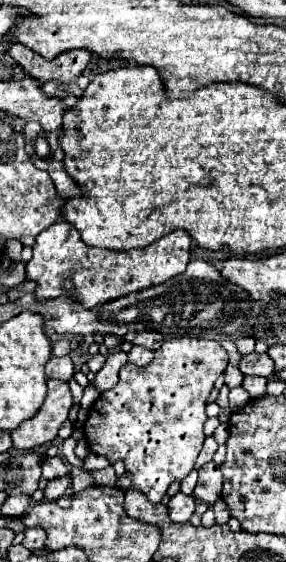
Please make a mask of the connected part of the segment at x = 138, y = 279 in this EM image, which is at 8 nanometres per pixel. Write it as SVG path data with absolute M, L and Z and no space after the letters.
M56 221L36 237L34 257L26 263L26 279L36 283L34 297L40 301L70 295L84 307L96 307L124 295L160 285L184 273L190 261L190 245L190 235L184 229L178 229L144 249L98 249L84 245L76 227L72 227L68 221Z

